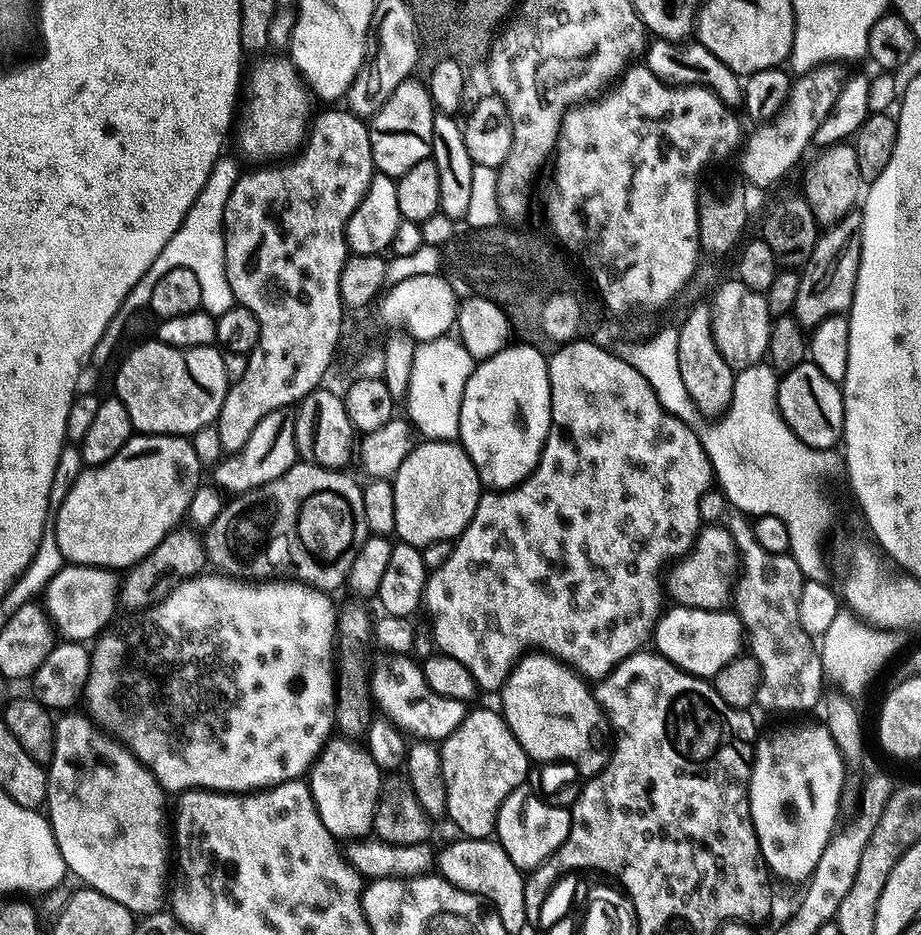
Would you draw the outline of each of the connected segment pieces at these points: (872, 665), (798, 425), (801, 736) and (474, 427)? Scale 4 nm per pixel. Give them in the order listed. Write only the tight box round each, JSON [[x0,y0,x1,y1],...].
[[819,610,901,698],[776,362,844,449],[748,722,846,882],[458,342,551,490]]

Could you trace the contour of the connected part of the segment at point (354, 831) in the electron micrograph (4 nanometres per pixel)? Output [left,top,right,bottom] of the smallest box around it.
[310,738,381,841]

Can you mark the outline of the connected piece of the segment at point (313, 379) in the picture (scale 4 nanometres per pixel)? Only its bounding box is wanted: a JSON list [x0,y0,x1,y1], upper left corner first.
[215,106,374,454]

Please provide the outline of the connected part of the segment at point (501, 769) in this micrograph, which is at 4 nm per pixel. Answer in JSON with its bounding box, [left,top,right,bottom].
[439,708,530,840]

